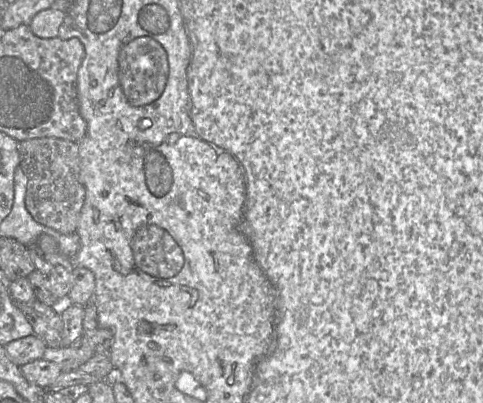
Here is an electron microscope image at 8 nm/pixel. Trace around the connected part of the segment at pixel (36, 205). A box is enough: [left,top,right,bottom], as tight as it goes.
[19,137,85,234]

